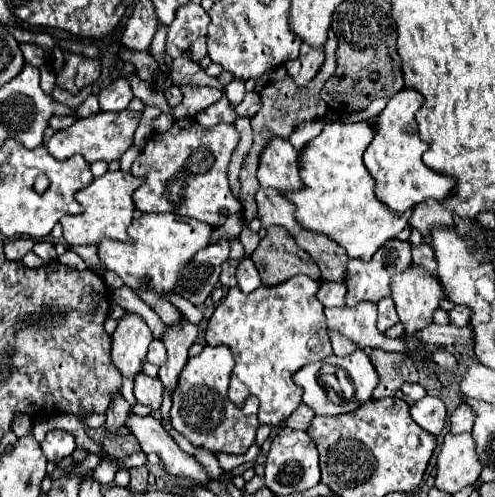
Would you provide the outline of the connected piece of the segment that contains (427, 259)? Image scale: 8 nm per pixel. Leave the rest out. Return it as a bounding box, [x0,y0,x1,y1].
[412,243,438,275]

